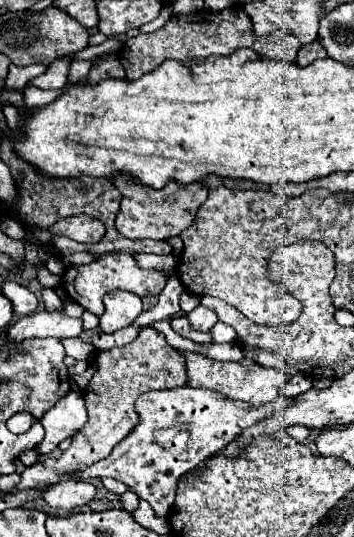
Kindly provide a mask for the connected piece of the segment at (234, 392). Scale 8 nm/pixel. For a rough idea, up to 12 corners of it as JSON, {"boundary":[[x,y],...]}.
{"boundary":[[182,351],[188,385],[256,407],[278,399],[282,369]]}

